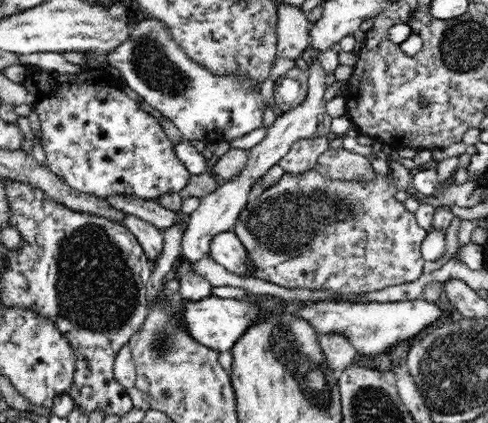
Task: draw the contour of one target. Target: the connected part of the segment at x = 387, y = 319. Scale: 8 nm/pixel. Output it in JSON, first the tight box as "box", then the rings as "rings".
{"box":[288,299,444,355],"rings":[[[424,299],[397,302],[314,302],[314,305],[292,307],[288,313],[305,319],[318,333],[342,334],[360,355],[380,355],[390,351],[398,341],[413,341],[426,327],[444,317],[434,302]]]}

